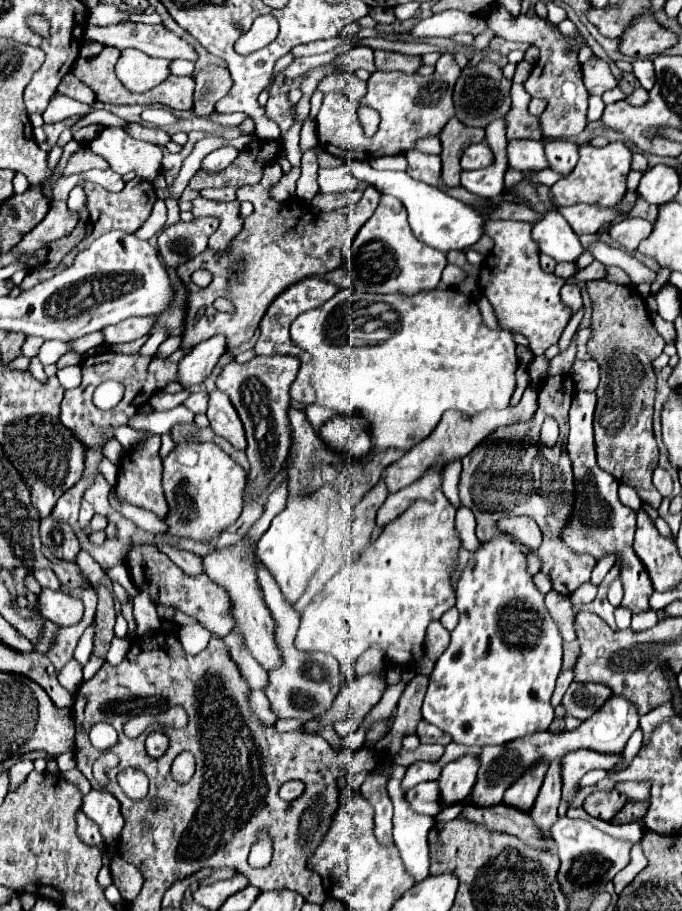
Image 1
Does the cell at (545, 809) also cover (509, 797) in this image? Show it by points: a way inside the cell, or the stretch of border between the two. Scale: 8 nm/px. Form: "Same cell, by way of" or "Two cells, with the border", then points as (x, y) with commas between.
Two cells, with the border (530, 812), (530, 809), (532, 809), (536, 797), (538, 796), (540, 789), (542, 788), (544, 777), (548, 772), (551, 762)

